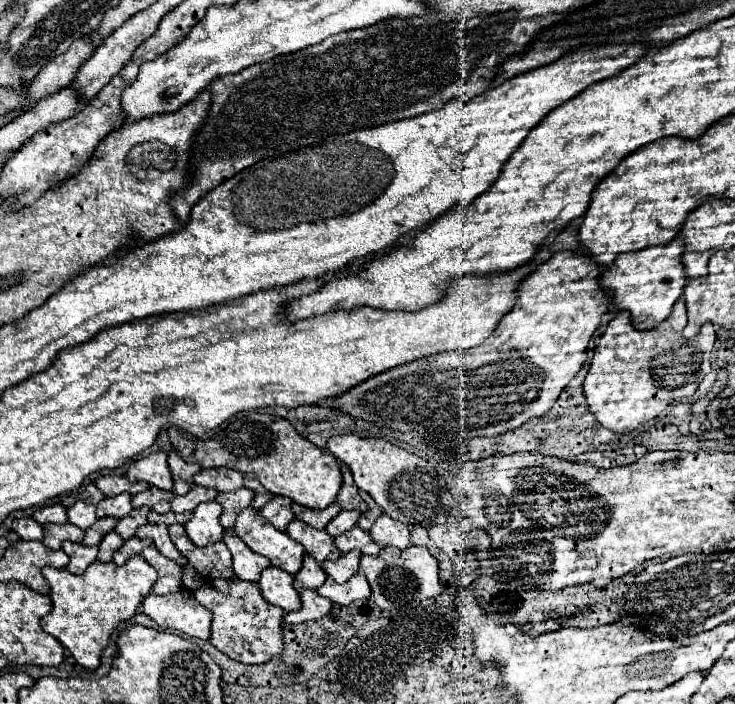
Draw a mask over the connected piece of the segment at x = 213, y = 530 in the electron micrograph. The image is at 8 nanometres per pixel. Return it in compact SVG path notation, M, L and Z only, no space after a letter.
M203 502L193 510L193 518L185 524L185 530L195 546L209 546L223 538L219 516L221 504L217 502Z

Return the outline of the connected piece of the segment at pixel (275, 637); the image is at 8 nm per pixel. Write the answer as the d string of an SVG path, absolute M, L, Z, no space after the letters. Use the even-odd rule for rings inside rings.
M237 578L209 580L193 594L207 610L213 612L209 642L219 652L243 664L265 664L283 650L283 610L263 600L257 582L245 582Z

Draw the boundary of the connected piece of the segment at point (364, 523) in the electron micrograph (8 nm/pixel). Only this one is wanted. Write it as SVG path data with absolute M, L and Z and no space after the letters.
M361 492L361 498L369 504L369 510L367 512L363 512L361 514L361 518L359 518L359 522L357 522L357 526L361 528L361 530L369 530L371 526L373 526L373 522L383 514L381 512L381 508L377 508L377 504L375 504L375 500L367 494L367 492Z

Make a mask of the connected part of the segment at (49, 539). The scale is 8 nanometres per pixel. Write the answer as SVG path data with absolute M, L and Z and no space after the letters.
M47 524L43 526L45 530L45 536L43 536L43 544L53 548L53 550L59 550L61 548L61 542L63 540L71 540L71 542L81 542L83 540L83 530L73 526L73 524Z

